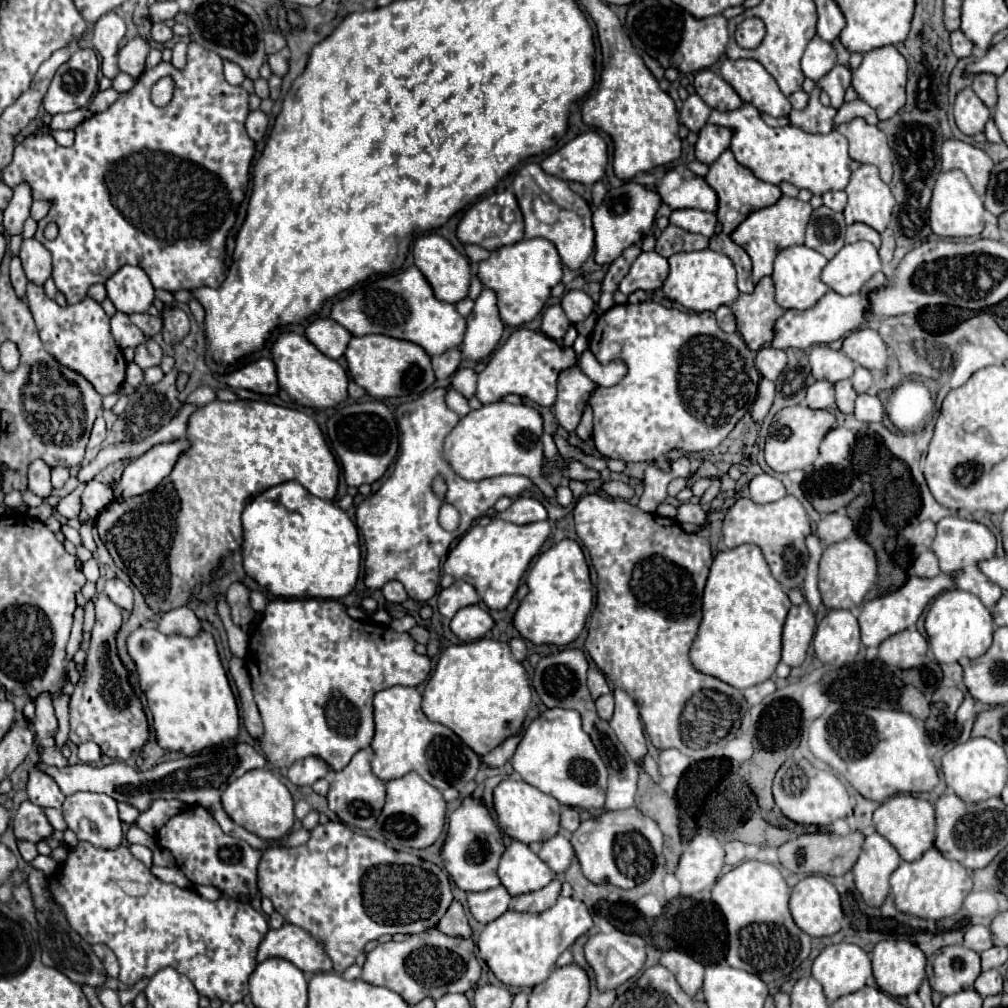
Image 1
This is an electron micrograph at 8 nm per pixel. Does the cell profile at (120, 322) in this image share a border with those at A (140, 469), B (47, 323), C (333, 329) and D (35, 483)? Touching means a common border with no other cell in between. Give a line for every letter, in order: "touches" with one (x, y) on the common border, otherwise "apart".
A: apart
B: touches (113, 335)
C: apart
D: apart

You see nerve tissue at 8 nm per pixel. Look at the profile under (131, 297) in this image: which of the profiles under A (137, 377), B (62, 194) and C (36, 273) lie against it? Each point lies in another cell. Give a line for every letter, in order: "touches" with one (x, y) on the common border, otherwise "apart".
A: apart
B: touches (132, 265)
C: apart

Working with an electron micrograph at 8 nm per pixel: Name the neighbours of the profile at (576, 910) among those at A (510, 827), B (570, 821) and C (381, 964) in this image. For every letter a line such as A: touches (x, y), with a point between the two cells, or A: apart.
A: apart
B: apart
C: touches (476, 951)

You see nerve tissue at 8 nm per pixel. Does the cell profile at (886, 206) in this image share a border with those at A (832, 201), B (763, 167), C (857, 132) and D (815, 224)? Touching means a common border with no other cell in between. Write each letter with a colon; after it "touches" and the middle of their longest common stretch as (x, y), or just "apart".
A: touches (846, 200)
B: touches (849, 180)
C: touches (878, 171)
D: touches (844, 218)

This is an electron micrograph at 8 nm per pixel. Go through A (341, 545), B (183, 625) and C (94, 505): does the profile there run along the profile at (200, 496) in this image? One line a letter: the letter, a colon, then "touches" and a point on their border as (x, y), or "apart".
A: touches (269, 488)
B: touches (172, 608)
C: touches (104, 510)

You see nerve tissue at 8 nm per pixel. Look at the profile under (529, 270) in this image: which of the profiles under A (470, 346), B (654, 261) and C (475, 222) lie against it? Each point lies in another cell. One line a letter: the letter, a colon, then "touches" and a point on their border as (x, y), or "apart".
A: touches (496, 304)
B: apart
C: touches (508, 244)

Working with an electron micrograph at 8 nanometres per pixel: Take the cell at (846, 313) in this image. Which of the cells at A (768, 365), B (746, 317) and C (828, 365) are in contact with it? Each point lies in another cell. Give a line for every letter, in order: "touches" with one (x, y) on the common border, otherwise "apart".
A: touches (777, 348)
B: touches (773, 327)
C: touches (820, 344)

